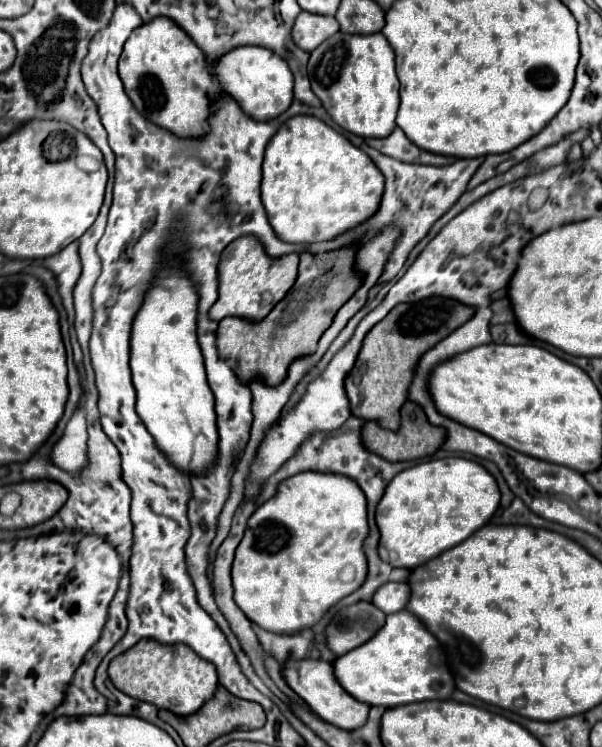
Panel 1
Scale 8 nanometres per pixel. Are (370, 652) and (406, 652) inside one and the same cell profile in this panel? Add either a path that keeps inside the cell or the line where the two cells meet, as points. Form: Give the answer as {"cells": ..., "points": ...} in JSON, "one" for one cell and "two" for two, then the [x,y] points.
{"cells":"one","points":[[395,644]]}

